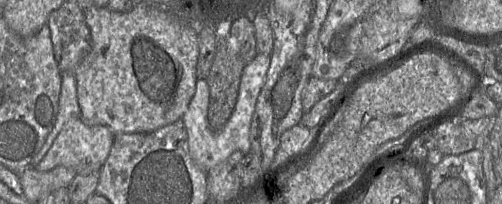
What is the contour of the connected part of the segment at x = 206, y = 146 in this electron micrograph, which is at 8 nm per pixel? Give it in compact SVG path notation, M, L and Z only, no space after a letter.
M226 32L218 37L216 53L208 76L206 79L197 79L195 94L182 117L187 131L189 153L193 161L204 171L208 172L217 164L228 159L235 151L240 151L244 155L250 152L251 121L258 95L265 83L270 62L271 55L258 53L250 63L245 64L238 53L229 49L226 42Z

